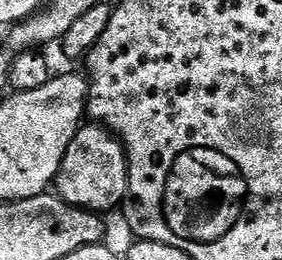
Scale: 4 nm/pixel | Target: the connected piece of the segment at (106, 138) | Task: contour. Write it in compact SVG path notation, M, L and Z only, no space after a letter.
M85 124L77 131L75 140L67 147L67 156L63 156L63 164L55 179L55 193L67 204L78 206L84 210L106 212L122 205L129 197L129 161L125 155L125 145L112 130L101 124Z

